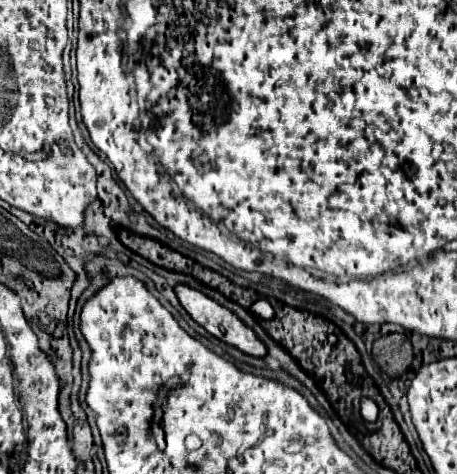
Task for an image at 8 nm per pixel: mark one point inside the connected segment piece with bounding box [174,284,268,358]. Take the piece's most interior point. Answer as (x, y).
(219, 321)

